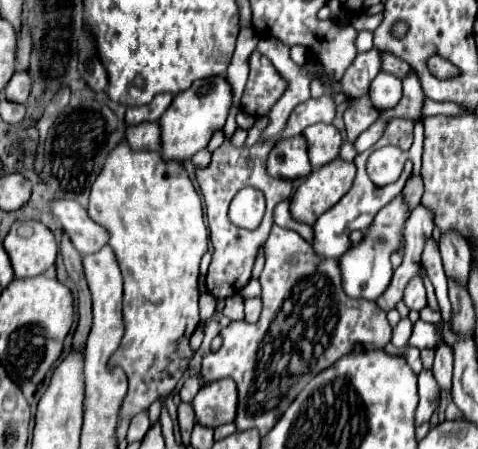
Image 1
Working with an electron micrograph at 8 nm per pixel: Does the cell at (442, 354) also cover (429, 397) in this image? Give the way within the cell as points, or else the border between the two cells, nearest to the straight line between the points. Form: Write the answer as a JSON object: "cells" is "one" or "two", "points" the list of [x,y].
{"cells":"two","points":[[432,368],[434,377],[436,378],[436,381],[438,382],[438,385],[441,387],[441,389]]}

